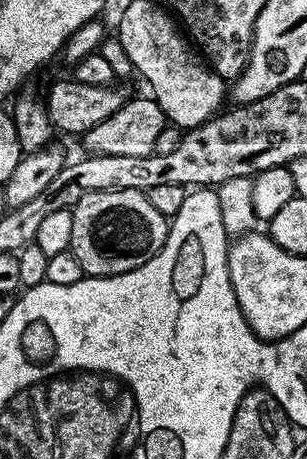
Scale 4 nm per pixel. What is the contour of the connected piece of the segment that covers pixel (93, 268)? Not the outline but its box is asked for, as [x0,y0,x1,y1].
[70,190,170,278]

